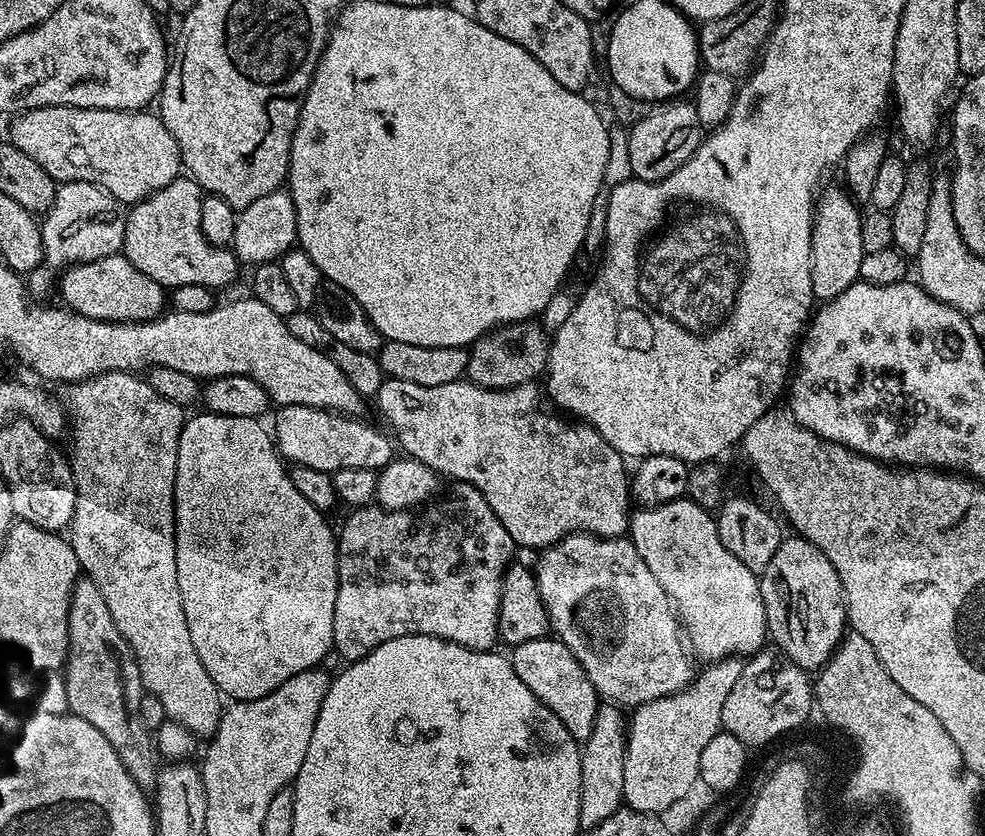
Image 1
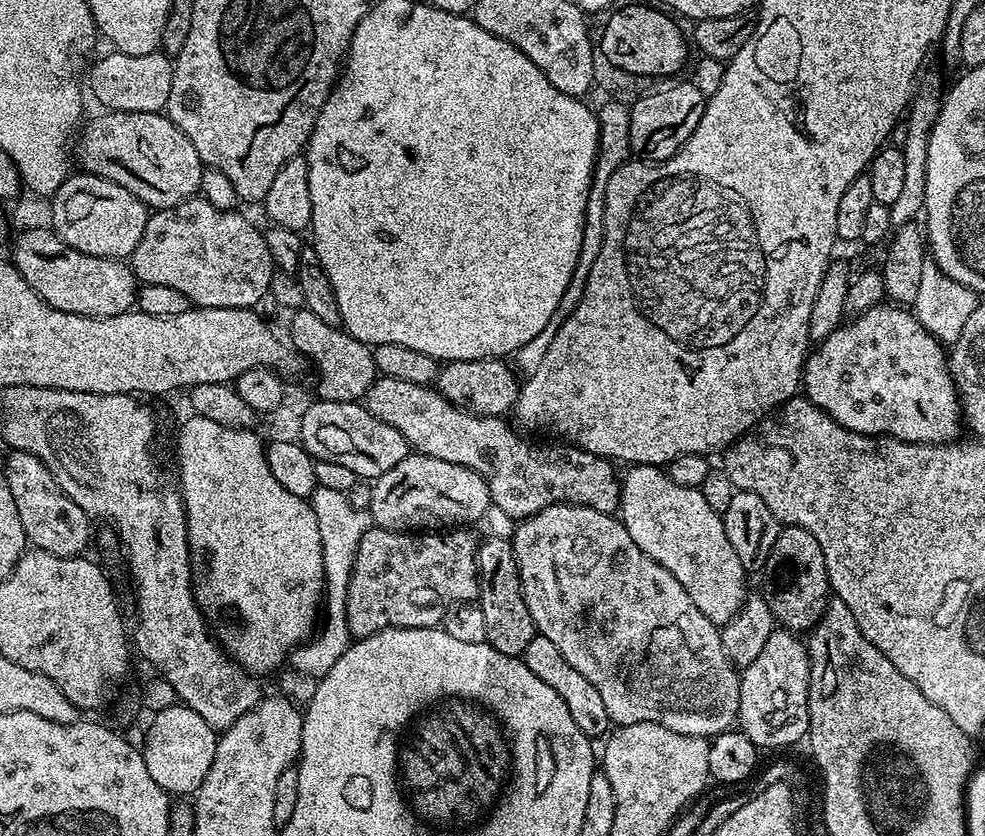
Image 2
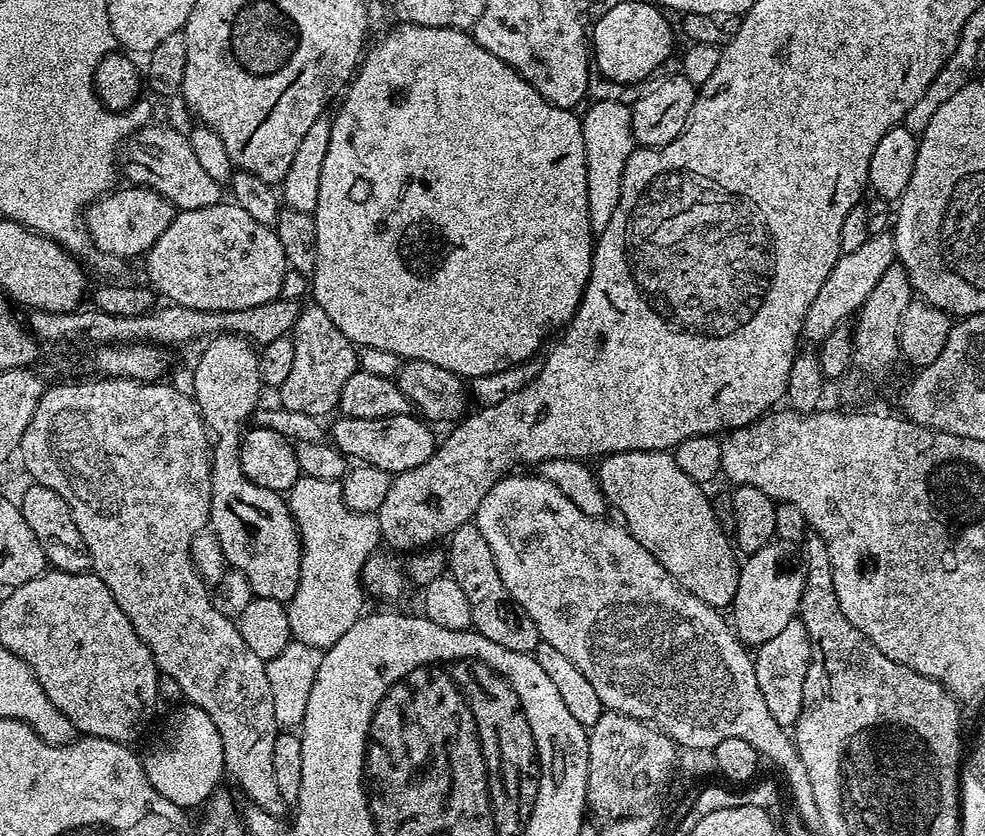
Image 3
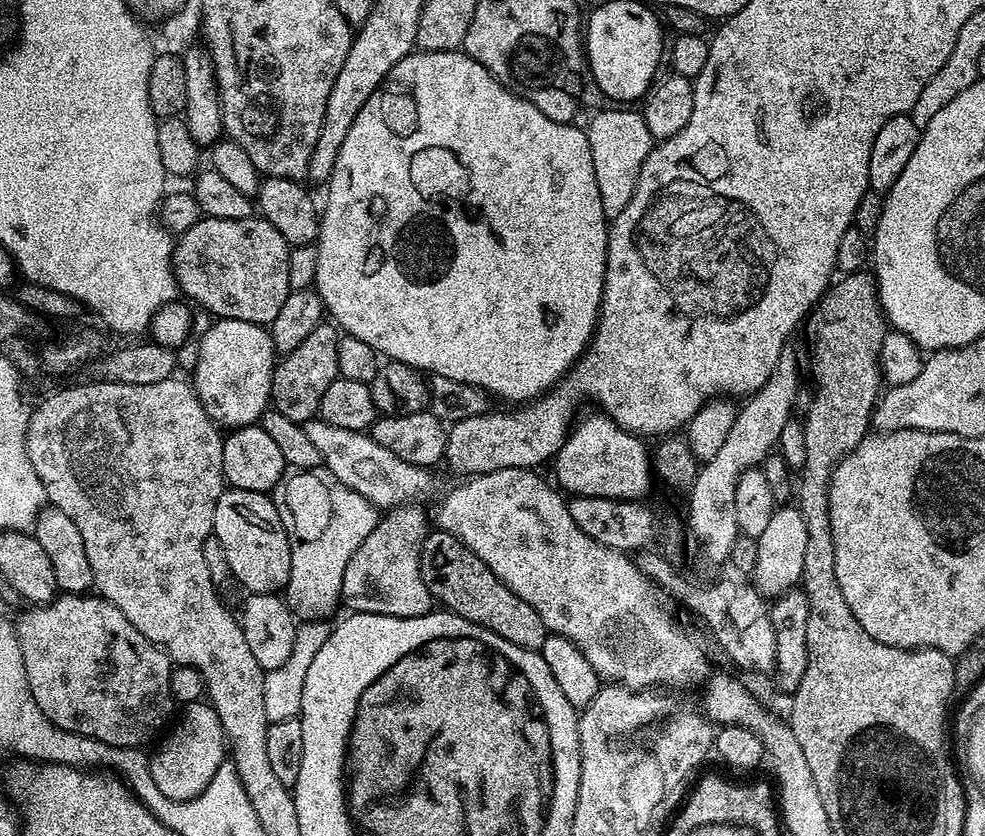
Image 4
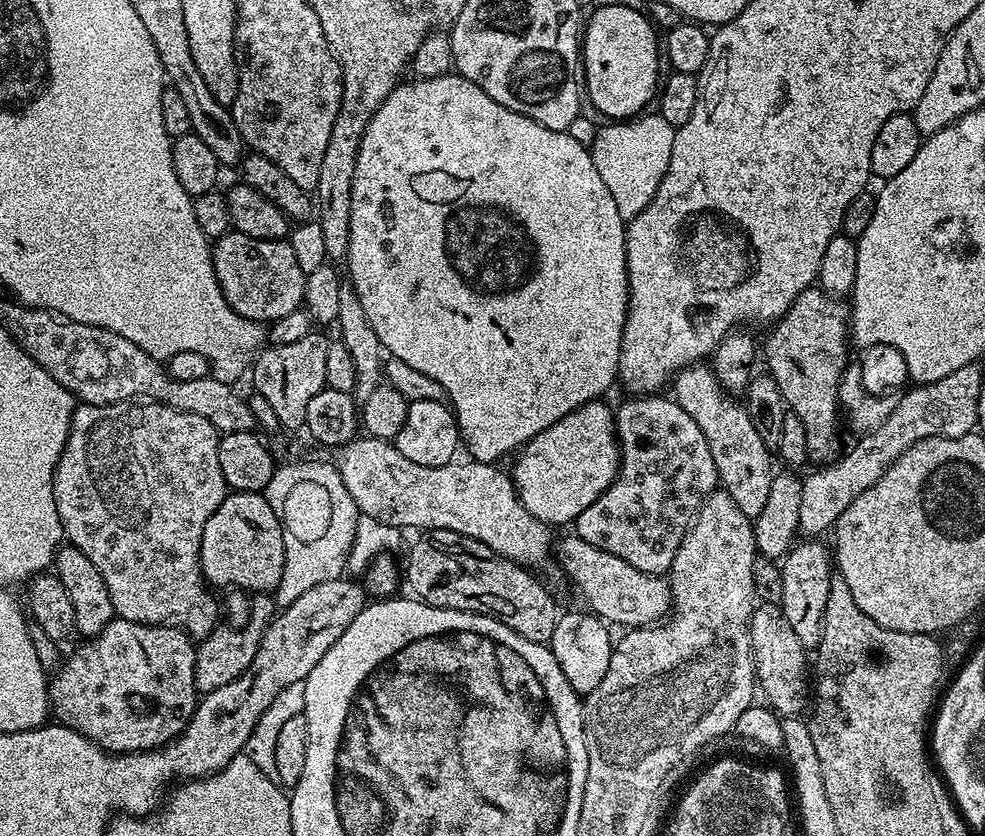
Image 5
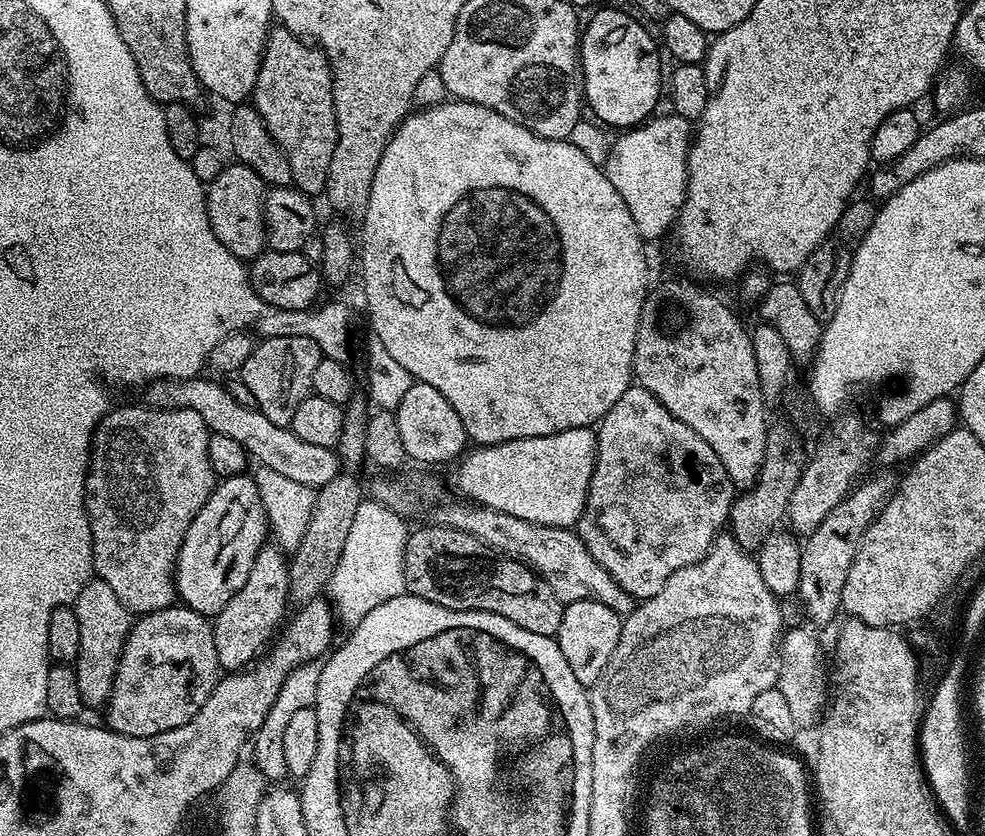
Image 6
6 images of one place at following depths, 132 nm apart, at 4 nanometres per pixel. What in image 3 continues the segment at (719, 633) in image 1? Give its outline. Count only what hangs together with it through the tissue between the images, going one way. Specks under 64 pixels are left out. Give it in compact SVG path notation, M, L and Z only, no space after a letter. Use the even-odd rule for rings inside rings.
M630 450L629 452L613 452L611 456L605 456L599 461L598 479L600 489L604 492L604 499L613 509L624 515L623 523L628 532L658 562L671 574L674 579L690 594L702 598L711 608L724 610L731 605L734 594L738 590L738 552L734 547L730 536L723 532L722 526L714 516L712 502L709 493L701 485L692 481L682 472L673 453L655 452L654 450Z

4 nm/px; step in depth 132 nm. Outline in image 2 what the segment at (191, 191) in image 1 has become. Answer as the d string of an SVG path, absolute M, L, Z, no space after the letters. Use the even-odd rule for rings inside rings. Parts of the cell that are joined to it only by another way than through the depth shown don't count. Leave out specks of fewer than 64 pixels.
M203 198L183 200L169 208L155 209L146 222L146 230L132 251L130 267L141 285L170 286L186 294L198 308L251 308L269 295L274 265L270 250L264 241L263 231L255 228L240 210L223 212Z

